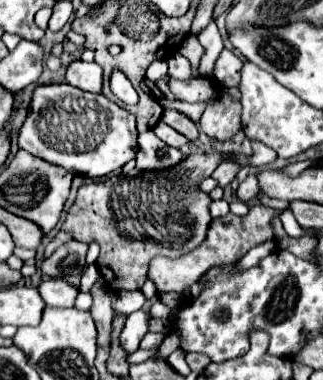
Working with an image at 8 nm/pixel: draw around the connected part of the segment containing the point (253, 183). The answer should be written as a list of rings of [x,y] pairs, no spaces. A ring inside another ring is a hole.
[[[255,173],[249,174],[246,179],[239,185],[237,190],[238,198],[244,202],[258,198],[259,193],[260,188]]]

